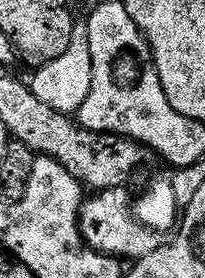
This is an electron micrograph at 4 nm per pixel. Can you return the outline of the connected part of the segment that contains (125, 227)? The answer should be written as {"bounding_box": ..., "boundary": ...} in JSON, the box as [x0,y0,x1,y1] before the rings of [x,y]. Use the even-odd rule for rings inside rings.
{"bounding_box":[79,184,167,260],"boundary":[[[125,184],[114,186],[111,189],[100,190],[92,196],[86,197],[80,207],[79,230],[82,232],[84,242],[93,249],[112,257],[129,256],[128,259],[134,260],[163,245],[167,238],[162,231],[151,230],[135,217],[133,211],[134,197],[128,188],[129,186]]]}

